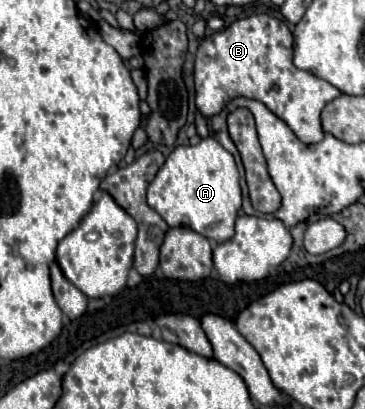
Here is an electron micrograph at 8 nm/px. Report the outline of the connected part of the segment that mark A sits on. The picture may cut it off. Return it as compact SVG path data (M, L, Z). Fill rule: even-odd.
M203 138L195 146L177 146L167 158L165 164L155 174L153 182L147 188L147 204L171 226L187 226L195 230L197 234L209 238L211 242L225 242L235 232L235 218L241 208L241 186L239 186L239 172L235 166L233 156L215 140L215 138Z

